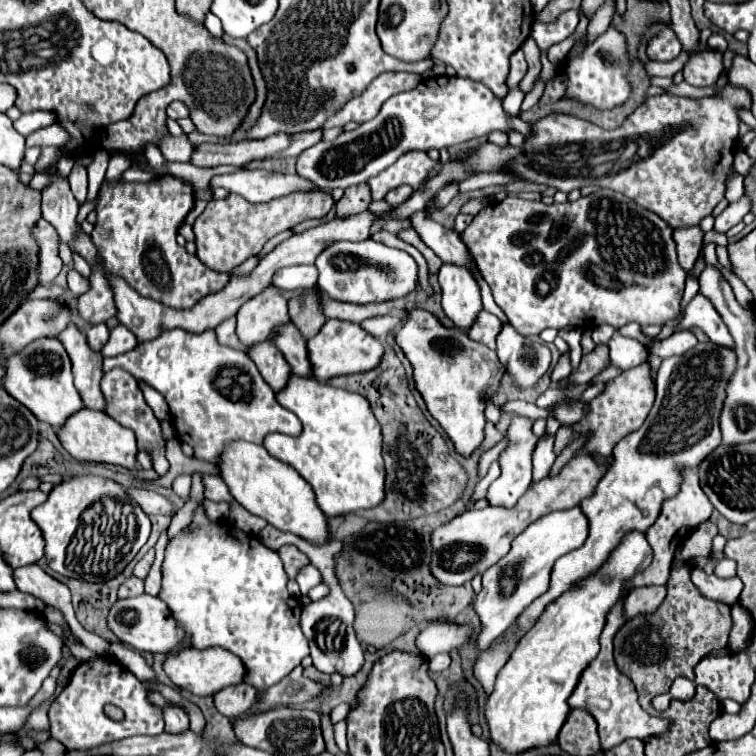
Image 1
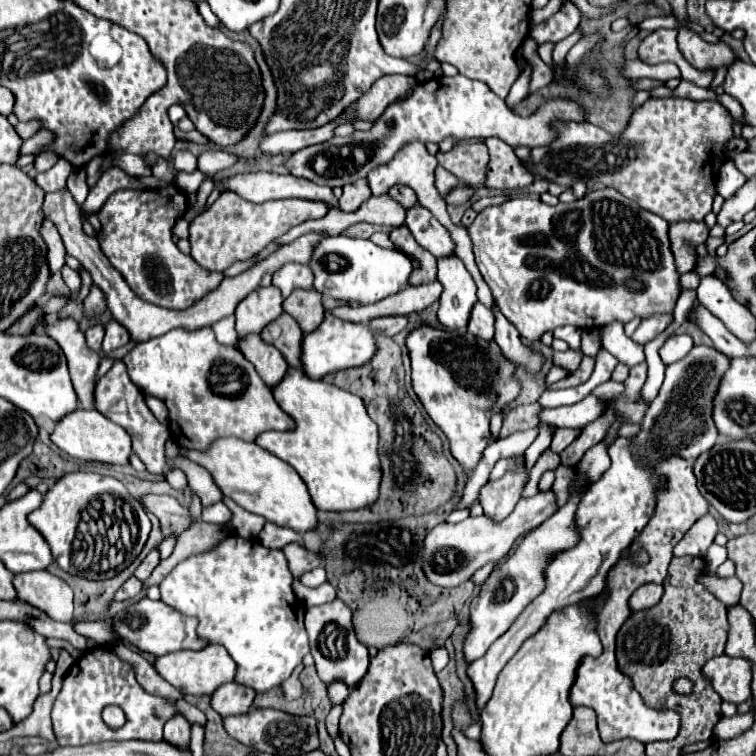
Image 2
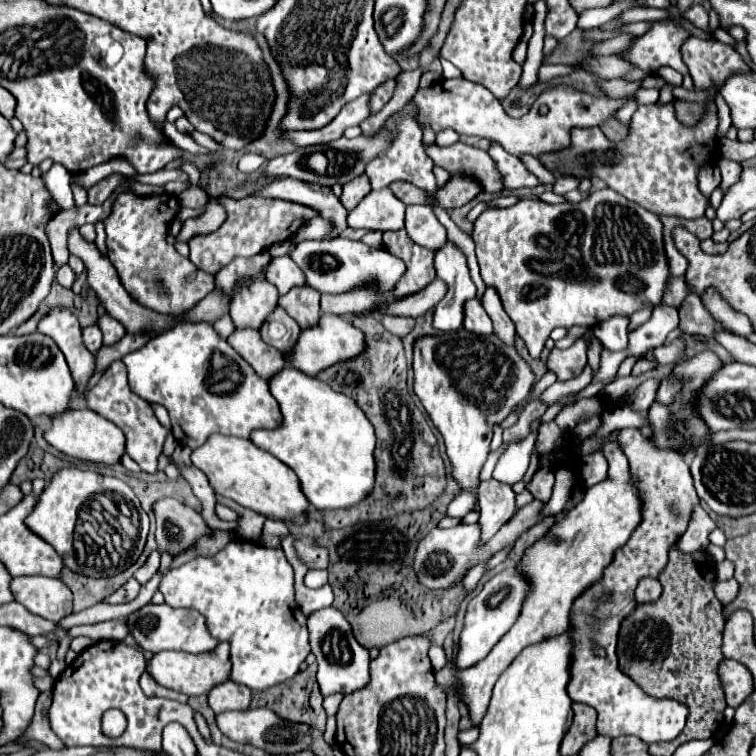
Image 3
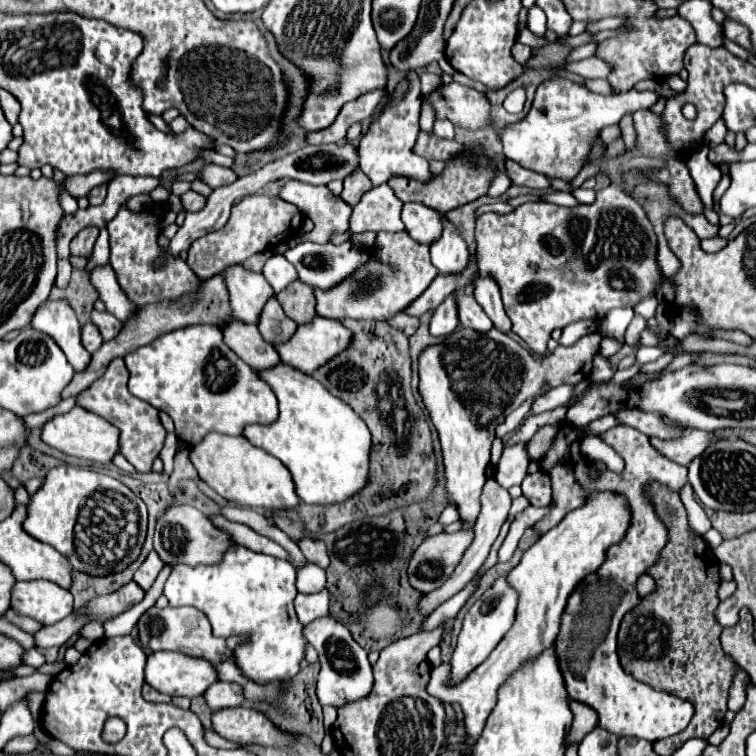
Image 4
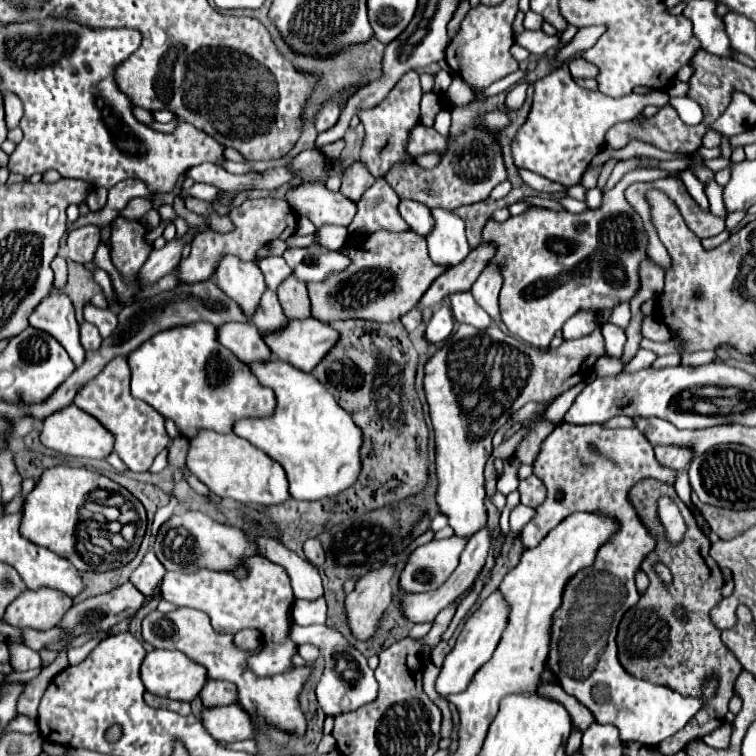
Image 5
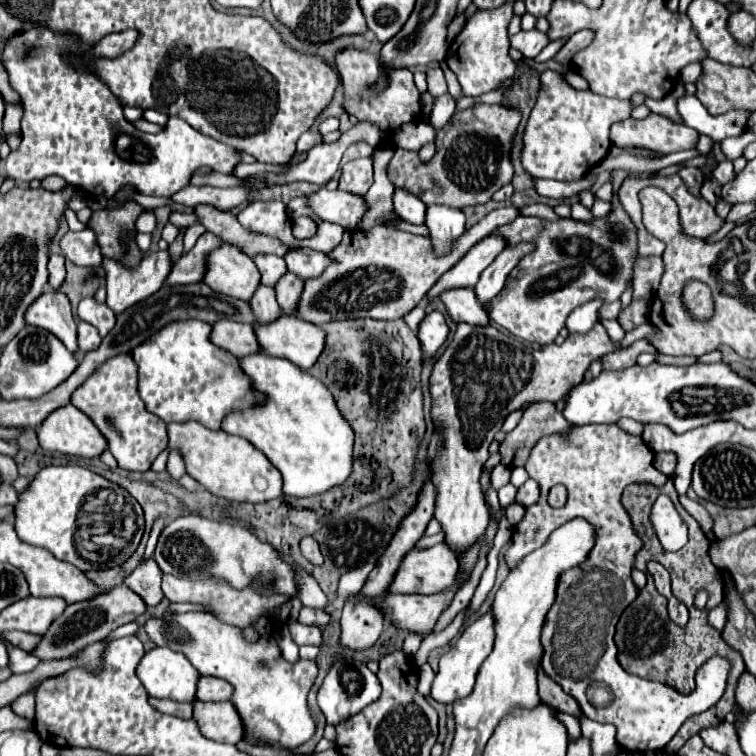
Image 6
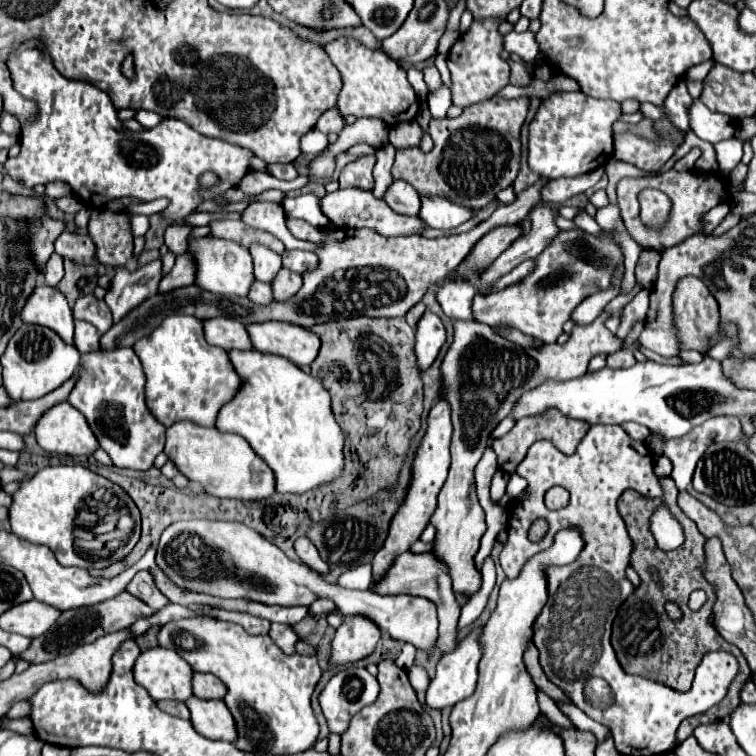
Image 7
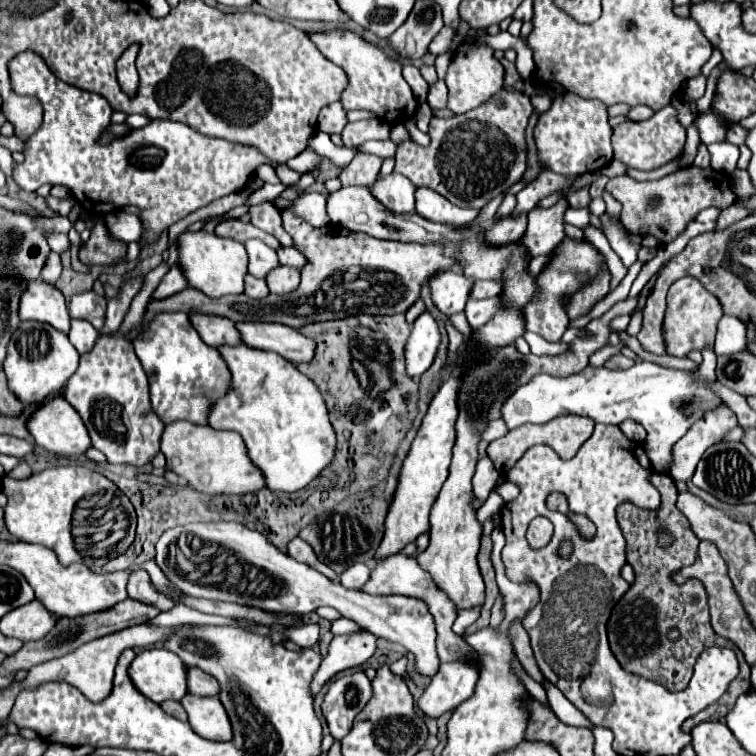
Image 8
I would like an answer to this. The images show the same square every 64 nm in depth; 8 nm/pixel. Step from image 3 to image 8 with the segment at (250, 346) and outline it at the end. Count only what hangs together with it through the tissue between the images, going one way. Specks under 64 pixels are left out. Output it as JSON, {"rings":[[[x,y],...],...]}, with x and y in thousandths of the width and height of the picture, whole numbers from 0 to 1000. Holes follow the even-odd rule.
{"rings":[[[251,413],[249,421],[275,458],[286,460],[291,455],[317,455],[317,442],[312,439],[307,423],[296,423],[294,418],[278,418],[267,413]]]}

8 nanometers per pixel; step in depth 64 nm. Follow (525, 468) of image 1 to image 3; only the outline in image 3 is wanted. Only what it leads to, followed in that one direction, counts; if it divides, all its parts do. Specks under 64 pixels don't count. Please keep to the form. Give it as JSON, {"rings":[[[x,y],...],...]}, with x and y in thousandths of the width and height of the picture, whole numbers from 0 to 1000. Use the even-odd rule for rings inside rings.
{"rings":[[[646,635],[635,640],[632,664],[635,664],[635,720],[643,720],[664,693],[669,693],[680,677],[680,659],[677,643],[664,640],[659,635]]]}

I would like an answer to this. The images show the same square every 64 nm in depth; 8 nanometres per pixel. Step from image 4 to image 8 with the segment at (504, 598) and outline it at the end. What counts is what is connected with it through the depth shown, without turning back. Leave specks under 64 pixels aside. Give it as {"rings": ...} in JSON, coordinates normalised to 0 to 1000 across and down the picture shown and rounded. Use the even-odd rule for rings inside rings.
{"rings":[[[585,878],[582,894],[571,897],[550,931],[563,950],[582,950],[622,923],[630,902],[632,886],[624,878]]]}

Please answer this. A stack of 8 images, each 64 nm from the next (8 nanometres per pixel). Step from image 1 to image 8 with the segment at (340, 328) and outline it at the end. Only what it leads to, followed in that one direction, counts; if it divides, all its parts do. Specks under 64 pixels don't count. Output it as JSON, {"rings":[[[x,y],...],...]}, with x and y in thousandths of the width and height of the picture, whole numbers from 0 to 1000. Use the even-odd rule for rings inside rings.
{"rings":[[[312,426],[317,450],[333,460],[365,466],[386,481],[413,476],[415,455],[394,437],[376,429],[344,429],[344,426]]]}

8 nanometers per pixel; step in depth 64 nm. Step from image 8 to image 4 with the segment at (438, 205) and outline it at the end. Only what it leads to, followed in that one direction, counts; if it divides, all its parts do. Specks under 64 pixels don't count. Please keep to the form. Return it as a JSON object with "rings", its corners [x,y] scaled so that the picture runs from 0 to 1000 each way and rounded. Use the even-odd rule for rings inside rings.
{"rings":[[[582,283],[585,291],[585,310],[577,320],[569,323],[569,341],[571,349],[582,357],[582,362],[601,362],[611,360],[619,352],[619,325],[606,304],[590,283]]]}

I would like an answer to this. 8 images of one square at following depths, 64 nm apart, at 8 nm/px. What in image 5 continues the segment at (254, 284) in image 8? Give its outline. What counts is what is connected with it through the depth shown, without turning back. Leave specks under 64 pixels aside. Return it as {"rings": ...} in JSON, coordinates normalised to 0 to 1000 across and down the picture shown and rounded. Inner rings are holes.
{"rings":[[[352,384],[339,405],[339,413],[333,415],[333,426],[339,429],[339,434],[352,442],[352,439],[362,439],[370,437],[376,426],[381,426],[381,421],[376,418],[376,410],[370,407],[370,399],[365,394],[365,386]]]}

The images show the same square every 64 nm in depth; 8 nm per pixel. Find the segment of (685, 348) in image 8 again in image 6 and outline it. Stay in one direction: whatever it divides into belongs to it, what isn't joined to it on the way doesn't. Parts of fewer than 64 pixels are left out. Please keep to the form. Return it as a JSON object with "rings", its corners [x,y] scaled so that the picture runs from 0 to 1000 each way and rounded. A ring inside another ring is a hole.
{"rings":[[[910,370],[905,376],[902,402],[907,405],[913,421],[923,426],[934,426],[944,415],[944,397],[942,397],[939,381],[923,370]]]}

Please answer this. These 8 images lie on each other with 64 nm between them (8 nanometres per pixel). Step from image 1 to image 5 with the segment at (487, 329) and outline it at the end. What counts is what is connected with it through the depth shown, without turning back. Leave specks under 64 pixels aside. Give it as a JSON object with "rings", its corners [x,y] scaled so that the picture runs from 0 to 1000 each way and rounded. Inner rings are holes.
{"rings":[[[601,386],[595,392],[590,392],[598,418],[603,426],[614,426],[630,434],[646,434],[651,429],[651,421],[630,402],[627,392],[622,386]]]}

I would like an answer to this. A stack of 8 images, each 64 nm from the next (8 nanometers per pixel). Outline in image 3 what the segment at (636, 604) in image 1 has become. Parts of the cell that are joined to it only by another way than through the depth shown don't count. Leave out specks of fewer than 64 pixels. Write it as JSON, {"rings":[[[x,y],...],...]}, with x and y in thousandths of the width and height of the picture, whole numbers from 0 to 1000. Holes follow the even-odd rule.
{"rings":[[[849,765],[841,778],[841,796],[852,799],[857,794],[870,794],[873,788],[873,770],[868,765]]]}

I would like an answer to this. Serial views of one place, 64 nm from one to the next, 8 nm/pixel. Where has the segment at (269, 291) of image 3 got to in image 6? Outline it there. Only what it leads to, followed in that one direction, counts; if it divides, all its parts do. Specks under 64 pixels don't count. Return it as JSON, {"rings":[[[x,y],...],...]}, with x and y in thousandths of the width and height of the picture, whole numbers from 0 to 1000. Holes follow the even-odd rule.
{"rings":[[[294,323],[272,339],[270,376],[296,392],[331,397],[344,376],[344,360],[336,344],[307,323]]]}

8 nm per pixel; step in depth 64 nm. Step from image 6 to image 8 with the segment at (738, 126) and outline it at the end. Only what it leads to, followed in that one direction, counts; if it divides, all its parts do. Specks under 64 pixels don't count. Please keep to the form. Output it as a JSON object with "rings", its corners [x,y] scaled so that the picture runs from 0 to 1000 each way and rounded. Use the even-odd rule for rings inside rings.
{"rings":[[[939,148],[926,151],[926,153],[921,156],[921,167],[923,167],[926,183],[929,183],[929,188],[931,188],[934,193],[942,190],[942,188],[952,188],[952,185],[958,185],[958,180],[960,180],[960,169],[955,169],[955,164],[950,161],[950,156],[947,156],[944,151],[939,151]]]}

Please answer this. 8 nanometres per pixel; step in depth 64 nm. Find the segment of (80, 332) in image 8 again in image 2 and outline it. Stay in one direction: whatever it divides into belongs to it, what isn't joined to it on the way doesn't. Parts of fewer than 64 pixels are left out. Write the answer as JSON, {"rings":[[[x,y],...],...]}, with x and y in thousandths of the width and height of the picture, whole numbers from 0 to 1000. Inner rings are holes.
{"rings":[[[124,429],[114,437],[114,455],[124,466],[135,466],[135,447],[138,447],[138,431]]]}

